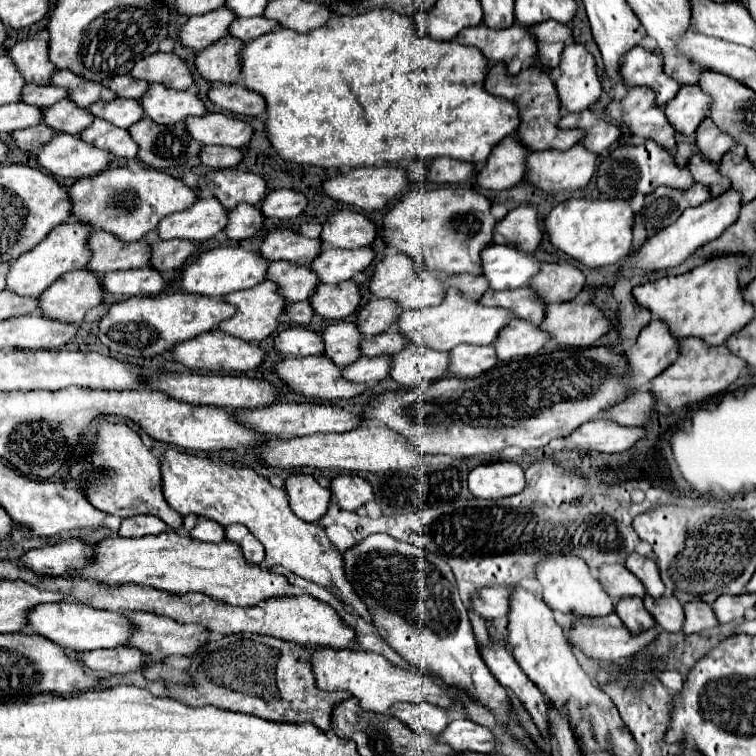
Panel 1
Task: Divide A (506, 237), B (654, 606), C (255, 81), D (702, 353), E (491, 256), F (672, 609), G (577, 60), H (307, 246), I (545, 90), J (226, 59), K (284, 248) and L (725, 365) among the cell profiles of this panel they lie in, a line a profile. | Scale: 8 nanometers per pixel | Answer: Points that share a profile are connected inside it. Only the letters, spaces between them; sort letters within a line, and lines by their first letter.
A
B F
C
D L
E
G
H K
I
J

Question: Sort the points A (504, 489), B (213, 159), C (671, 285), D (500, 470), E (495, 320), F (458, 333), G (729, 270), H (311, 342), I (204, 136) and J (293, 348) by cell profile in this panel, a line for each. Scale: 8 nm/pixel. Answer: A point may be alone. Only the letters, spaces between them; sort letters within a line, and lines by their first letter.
A D
B
C G
E F
H J
I

